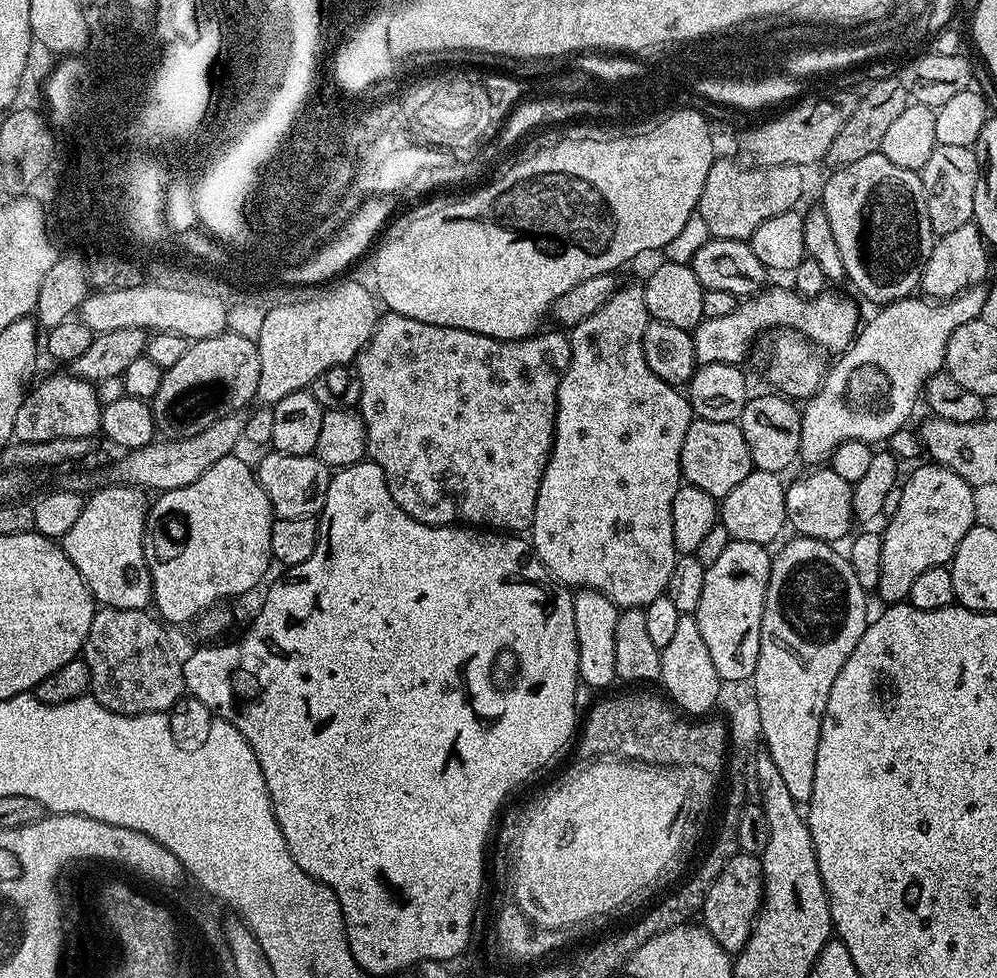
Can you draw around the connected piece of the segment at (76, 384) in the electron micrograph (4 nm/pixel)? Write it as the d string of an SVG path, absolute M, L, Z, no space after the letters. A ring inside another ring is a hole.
M71 374L48 376L36 389L34 388L25 395L22 406L18 410L18 418L14 418L12 435L17 441L50 442L54 438L82 438L83 436L92 438L100 432L102 405L97 396L97 385L93 381L83 380L81 376Z

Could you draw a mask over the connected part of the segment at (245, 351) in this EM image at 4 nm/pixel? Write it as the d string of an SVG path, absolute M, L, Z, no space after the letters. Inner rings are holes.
M225 330L217 336L189 343L182 358L174 366L166 369L158 390L152 395L150 403L156 424L164 424L164 404L168 404L168 400L172 400L172 396L176 396L176 392L184 392L184 388L188 388L188 384L200 384L200 380L224 380L224 384L228 384L228 400L223 400L222 408L216 408L216 412L208 412L208 416L200 416L200 420L192 420L192 424L184 424L184 432L188 432L192 436L192 428L200 431L200 424L210 426L210 422L214 422L226 414L239 413L256 400L259 373L260 359L255 340Z

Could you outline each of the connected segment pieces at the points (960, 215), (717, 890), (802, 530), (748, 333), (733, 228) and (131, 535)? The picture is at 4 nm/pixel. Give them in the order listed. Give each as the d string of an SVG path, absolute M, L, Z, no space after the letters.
M942 146L936 148L926 158L926 166L919 171L926 194L926 210L930 214L930 226L937 237L951 234L958 226L973 223L974 190L980 177L980 163L975 147Z
M738 854L726 862L722 874L710 886L704 899L702 909L703 927L708 929L710 935L729 954L740 952L756 917L760 914L760 906L764 902L764 866L761 857L756 854Z
M816 466L808 470L805 476L798 477L793 484L789 483L785 487L784 497L788 524L796 536L840 542L836 540L842 539L844 535L847 537L853 531L852 485L846 482L846 478L834 474L831 466Z
M765 287L755 296L741 299L736 308L730 310L730 314L726 314L723 318L703 319L691 329L697 365L743 365L752 343L759 338L764 328L799 332L813 346L825 353L839 354L852 347L862 324L860 312L856 309L854 301L839 296L838 293L832 292L833 290L826 290L820 296L805 298L791 287L788 287L789 289L772 287Z
M713 160L710 174L706 174L706 186L702 186L698 215L702 222L706 222L709 237L718 240L751 241L754 230L758 230L762 222L775 218L777 214L793 211L804 192L803 167L783 164L762 168L737 160Z
M135 486L97 488L85 499L78 522L62 537L64 553L82 574L97 605L138 610L152 604L152 579L144 562L144 527L150 504L144 496Z

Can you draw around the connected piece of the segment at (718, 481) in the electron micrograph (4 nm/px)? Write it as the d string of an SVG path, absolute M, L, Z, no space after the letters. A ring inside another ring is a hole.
M693 419L690 430L686 430L686 442L682 442L680 455L680 475L687 483L706 490L706 494L723 498L753 470L750 446L746 446L739 423Z

